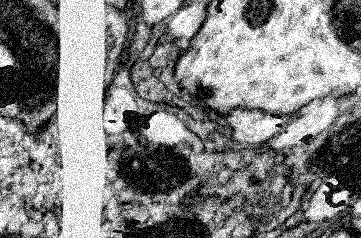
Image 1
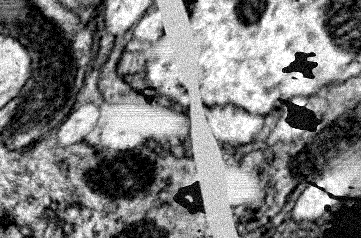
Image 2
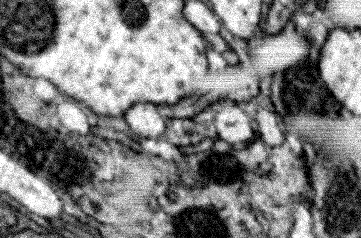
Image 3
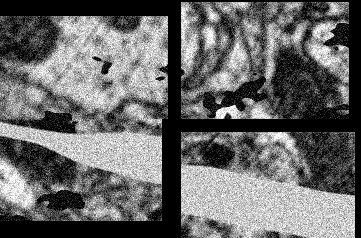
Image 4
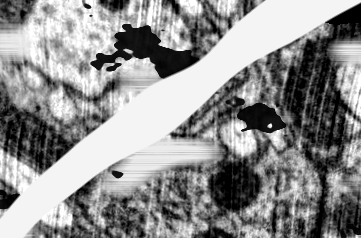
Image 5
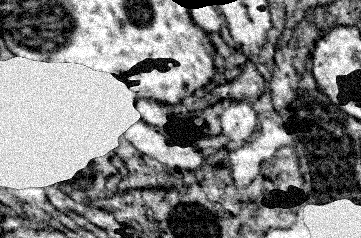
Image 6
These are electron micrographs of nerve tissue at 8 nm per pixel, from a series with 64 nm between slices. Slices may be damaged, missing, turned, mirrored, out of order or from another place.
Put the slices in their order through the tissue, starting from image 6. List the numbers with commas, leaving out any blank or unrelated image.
6, 4, 3, 5, 2, 1

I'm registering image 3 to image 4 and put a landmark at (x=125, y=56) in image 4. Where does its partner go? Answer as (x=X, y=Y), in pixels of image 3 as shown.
(x=136, y=52)

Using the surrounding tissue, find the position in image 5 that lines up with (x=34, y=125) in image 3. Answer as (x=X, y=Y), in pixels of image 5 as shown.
(x=25, y=113)

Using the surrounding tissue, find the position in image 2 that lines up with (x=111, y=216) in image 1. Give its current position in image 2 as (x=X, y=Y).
(x=76, y=224)

